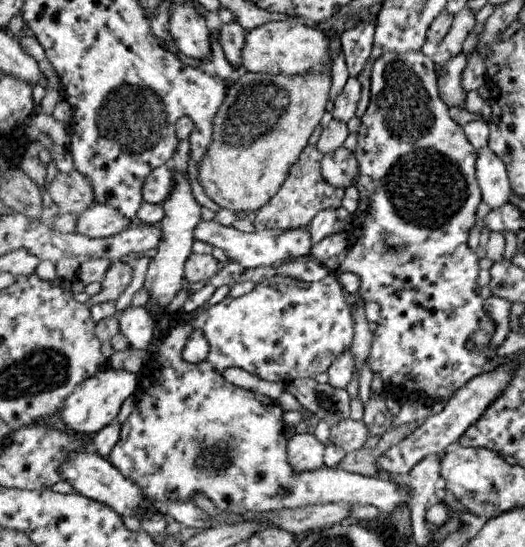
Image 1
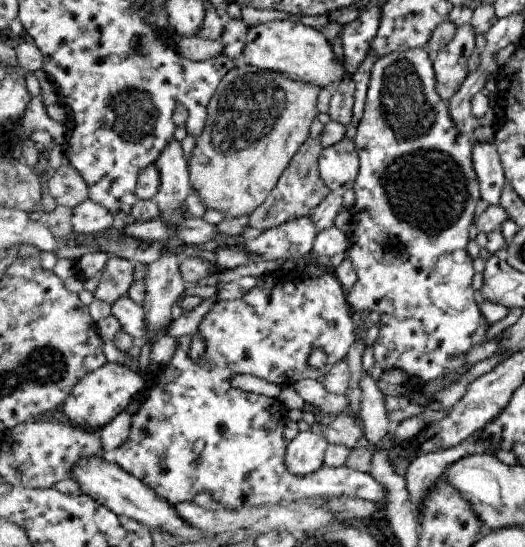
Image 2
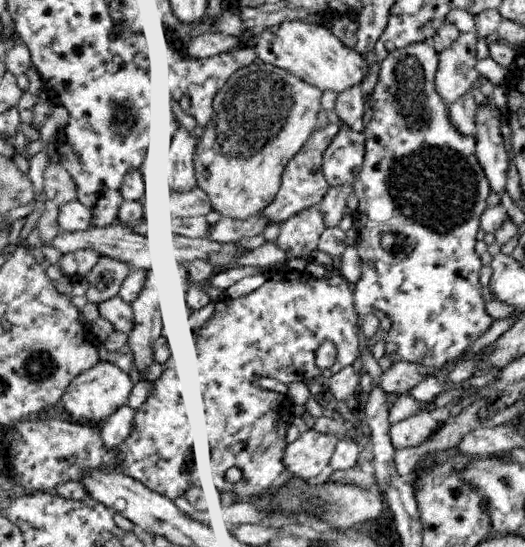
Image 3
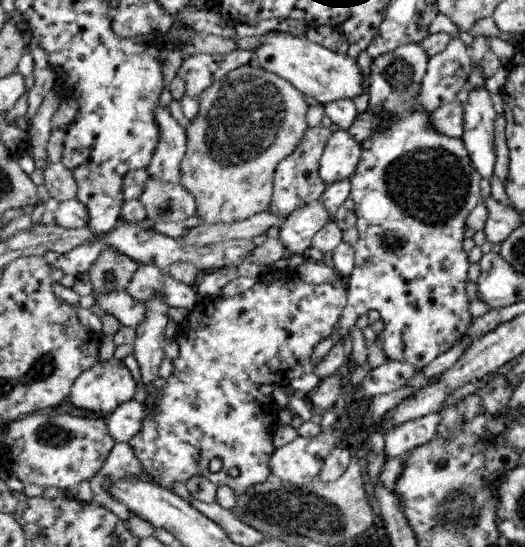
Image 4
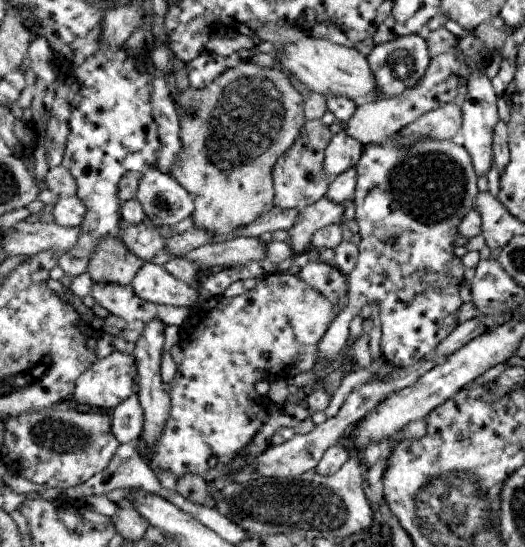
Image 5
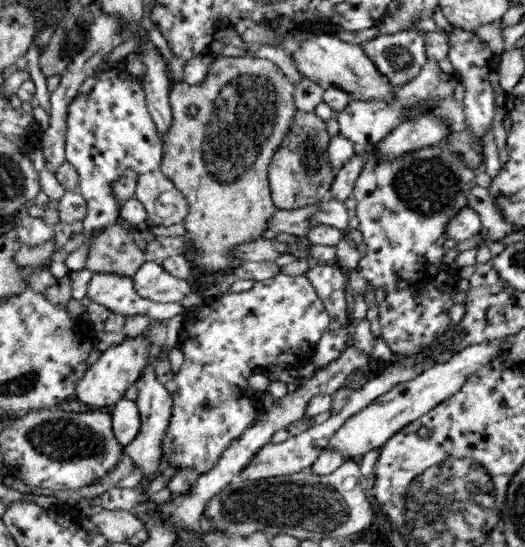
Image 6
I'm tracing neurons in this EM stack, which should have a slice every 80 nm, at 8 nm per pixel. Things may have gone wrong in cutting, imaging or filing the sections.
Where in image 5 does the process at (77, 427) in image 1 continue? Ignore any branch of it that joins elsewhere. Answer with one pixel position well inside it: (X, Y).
(110, 383)

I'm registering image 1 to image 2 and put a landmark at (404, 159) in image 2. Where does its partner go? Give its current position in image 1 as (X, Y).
(405, 158)

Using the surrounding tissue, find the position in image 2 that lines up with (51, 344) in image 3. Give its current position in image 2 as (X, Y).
(58, 343)

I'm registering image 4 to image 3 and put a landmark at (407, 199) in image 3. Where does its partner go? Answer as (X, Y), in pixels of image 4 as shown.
(401, 197)

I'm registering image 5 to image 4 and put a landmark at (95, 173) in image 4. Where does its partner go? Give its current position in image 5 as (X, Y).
(97, 174)

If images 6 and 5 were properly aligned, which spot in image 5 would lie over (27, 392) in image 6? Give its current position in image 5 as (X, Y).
(30, 388)

